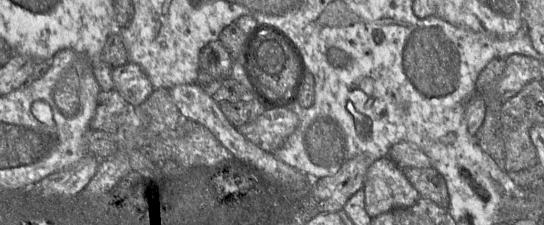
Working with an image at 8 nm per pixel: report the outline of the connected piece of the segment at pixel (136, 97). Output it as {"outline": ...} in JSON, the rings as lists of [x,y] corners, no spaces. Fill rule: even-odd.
{"outline":[[[128,61],[112,70],[114,88],[132,107],[142,104],[153,92],[153,85],[138,64]]]}

